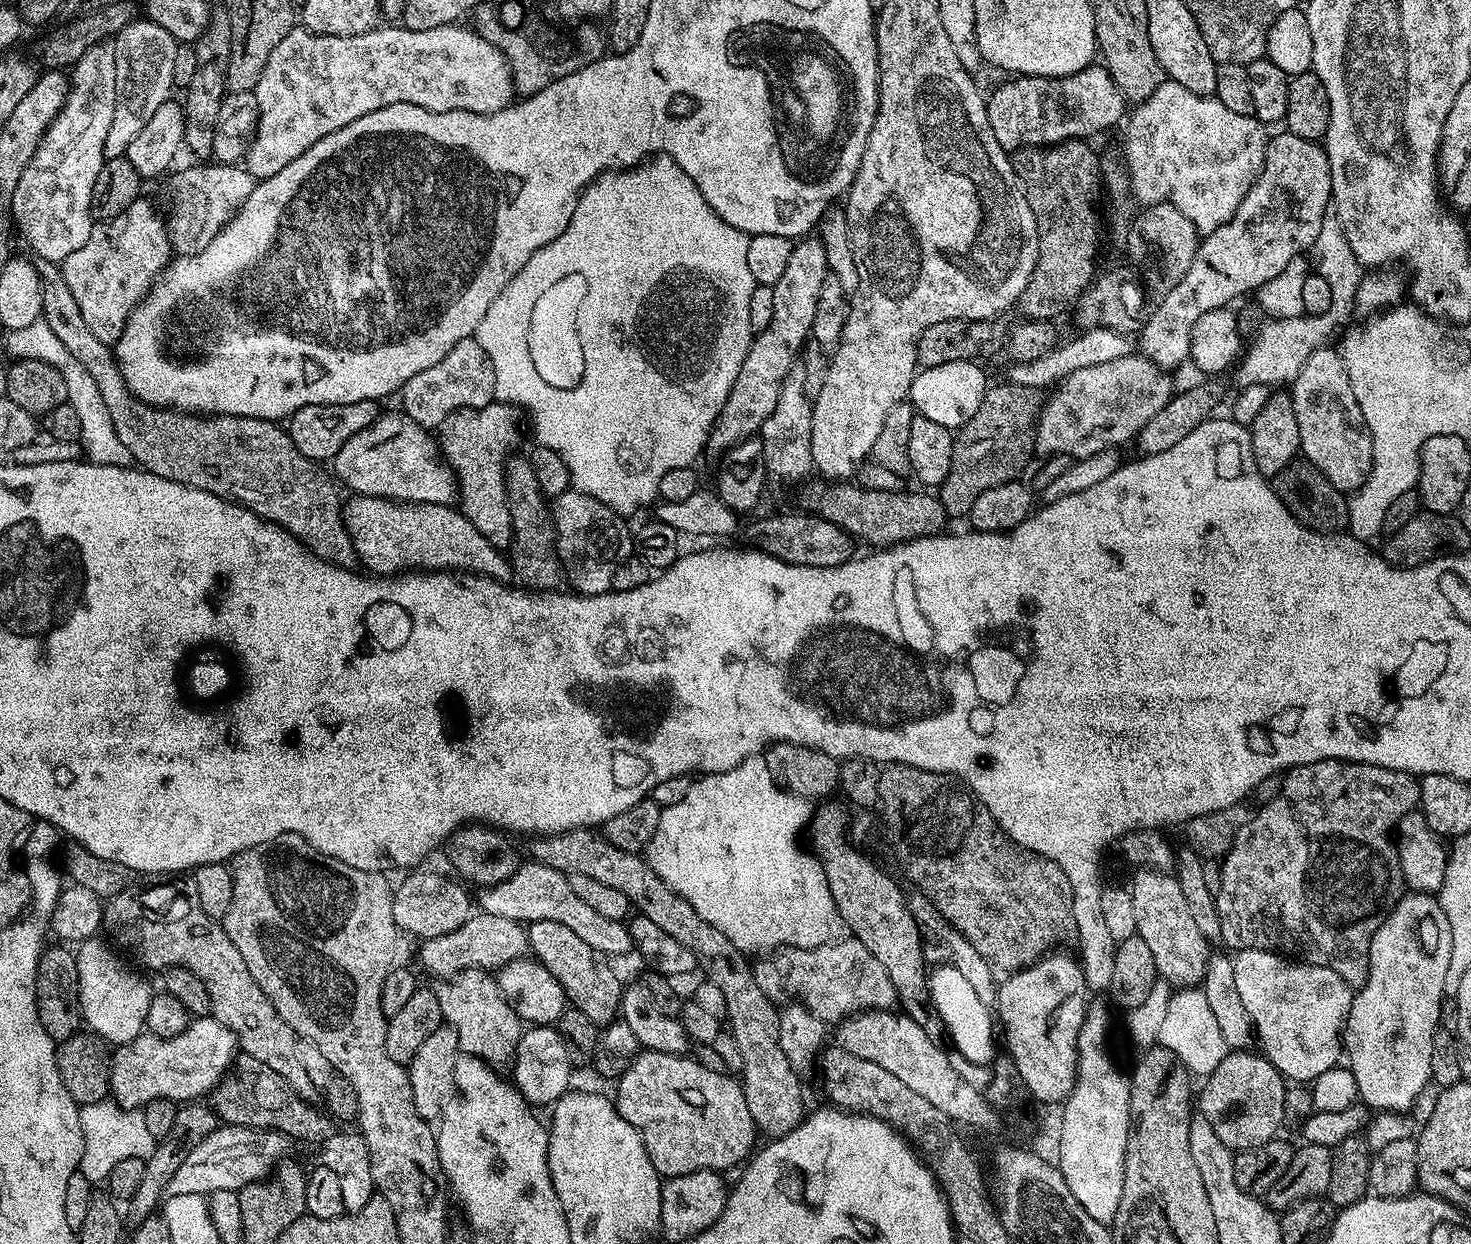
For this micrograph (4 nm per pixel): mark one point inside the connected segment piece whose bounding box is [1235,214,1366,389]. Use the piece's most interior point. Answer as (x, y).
(1279, 350)

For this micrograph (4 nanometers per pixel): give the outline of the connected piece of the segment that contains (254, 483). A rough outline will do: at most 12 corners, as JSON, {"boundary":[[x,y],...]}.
{"boundary":[[41,263],[42,320],[143,471],[357,563],[341,489],[277,421],[156,408]]}

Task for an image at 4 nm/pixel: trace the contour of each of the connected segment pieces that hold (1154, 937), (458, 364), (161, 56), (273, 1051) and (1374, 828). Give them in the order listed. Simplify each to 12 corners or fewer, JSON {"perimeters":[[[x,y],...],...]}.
{"perimeters":[[[1175,875],[1130,883],[1136,935],[1173,986],[1199,985],[1210,941]],[[475,338],[404,384],[402,410],[436,430],[495,394]],[[131,20],[114,46],[109,160],[173,95],[170,30]],[[176,874],[107,897],[103,927],[144,964],[185,967],[211,1015],[295,1096],[298,1037],[223,923]],[[1289,768],[1222,857],[1222,941],[1366,986],[1411,772]]]}

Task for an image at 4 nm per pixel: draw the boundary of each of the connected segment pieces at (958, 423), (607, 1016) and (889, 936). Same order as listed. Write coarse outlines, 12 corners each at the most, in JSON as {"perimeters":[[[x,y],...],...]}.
{"perimeters":[[[974,360],[920,368],[919,415],[959,430],[989,390]],[[534,922],[531,955],[571,1007],[598,1026],[617,1019],[611,963],[562,922]],[[842,805],[812,813],[810,848],[847,931],[886,966],[903,1011],[941,1041],[923,929],[848,841]]]}

